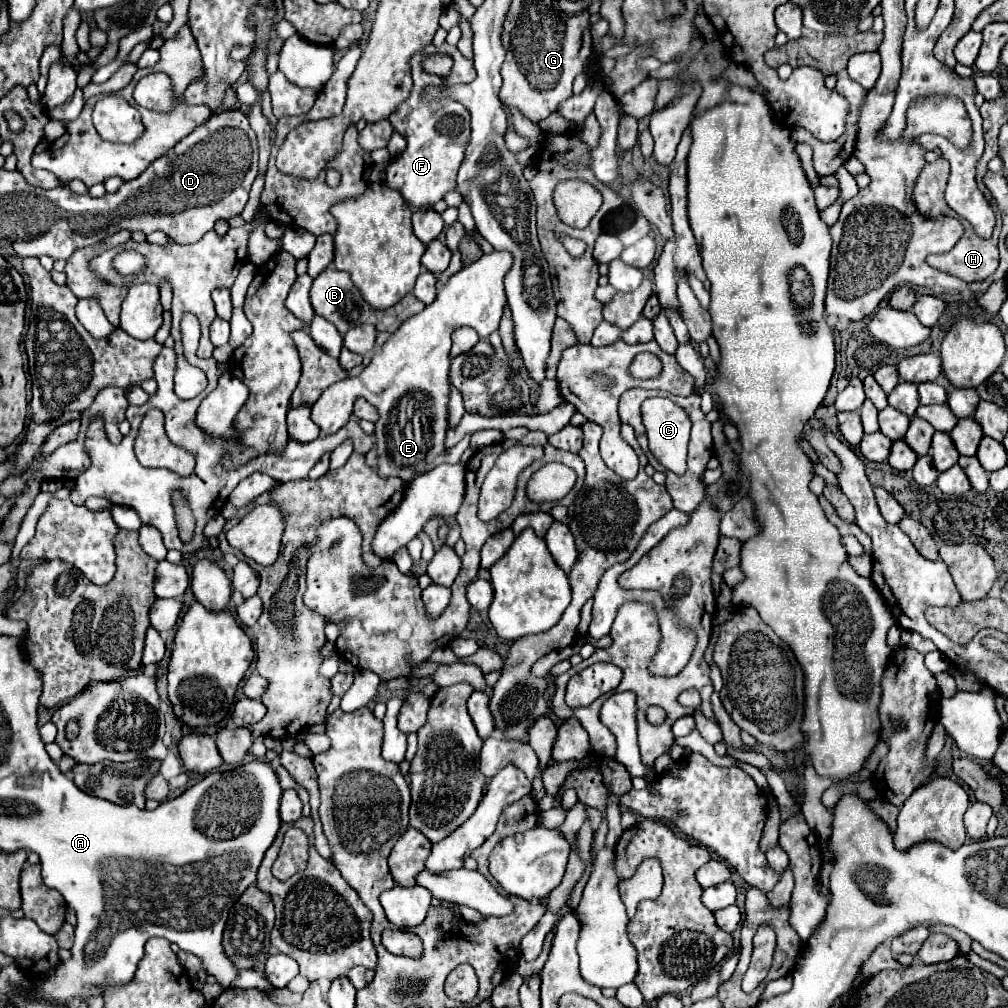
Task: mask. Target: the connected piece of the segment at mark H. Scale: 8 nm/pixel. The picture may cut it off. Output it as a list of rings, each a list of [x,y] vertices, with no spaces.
[[[994,198],[993,210],[997,221],[994,235],[990,239],[978,237],[974,227],[968,221],[964,223],[964,219],[962,219],[962,225],[966,231],[964,231],[964,237],[958,241],[958,245],[954,245],[952,251],[948,251],[948,253],[936,255],[928,263],[934,269],[954,275],[966,283],[984,281],[986,277],[990,277],[999,265],[998,240],[1002,228],[1001,214]]]

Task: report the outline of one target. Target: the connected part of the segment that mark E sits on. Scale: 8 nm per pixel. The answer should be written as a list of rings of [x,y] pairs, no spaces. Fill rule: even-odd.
[[[492,251],[452,275],[438,291],[434,303],[406,319],[360,375],[338,381],[320,395],[320,399],[312,405],[312,419],[320,431],[330,435],[344,427],[352,415],[356,399],[364,397],[380,413],[374,433],[380,475],[408,481],[416,473],[424,471],[428,463],[444,453],[444,435],[448,429],[446,403],[450,387],[450,335],[454,329],[468,325],[486,339],[498,329],[506,309],[504,277],[510,267],[512,253]]]

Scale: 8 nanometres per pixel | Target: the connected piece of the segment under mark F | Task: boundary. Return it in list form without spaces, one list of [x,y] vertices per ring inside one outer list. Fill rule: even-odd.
[[[444,43],[440,47],[433,44],[426,46],[421,51],[416,51],[410,59],[411,76],[413,79],[414,89],[412,95],[406,103],[402,103],[390,117],[388,121],[392,123],[392,127],[406,137],[408,147],[402,155],[398,155],[390,165],[388,165],[388,173],[386,173],[386,185],[398,189],[404,199],[414,205],[414,207],[428,207],[434,205],[436,201],[440,201],[444,197],[446,191],[456,189],[456,175],[460,169],[460,163],[464,159],[464,151],[470,139],[470,119],[468,119],[468,111],[464,105],[460,105],[458,101],[452,99],[438,99],[438,101],[422,101],[422,91],[428,85],[436,87],[452,87],[452,85],[468,84],[474,77],[474,63],[472,59],[466,59],[454,45]],[[442,51],[454,57],[454,67],[450,71],[447,78],[439,78],[430,73],[422,71],[422,57]]]

